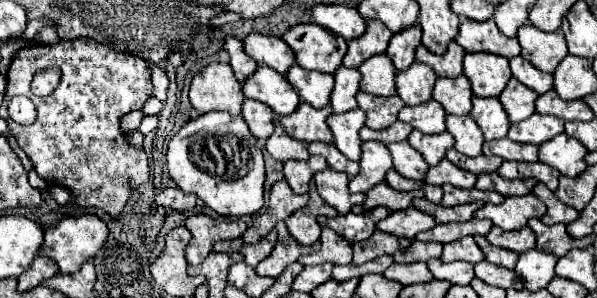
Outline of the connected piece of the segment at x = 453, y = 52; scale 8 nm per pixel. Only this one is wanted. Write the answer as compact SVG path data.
M450 42L448 50L444 54L432 54L424 46L418 46L416 50L416 60L422 64L428 64L434 68L438 78L456 78L462 74L462 60L464 60L466 50L460 48L460 44Z

